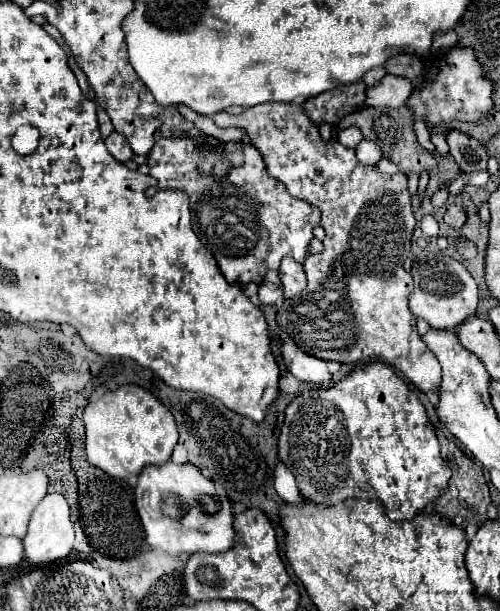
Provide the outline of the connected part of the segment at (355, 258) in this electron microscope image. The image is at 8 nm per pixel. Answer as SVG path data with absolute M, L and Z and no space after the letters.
M265 103L245 109L241 115L213 113L207 115L217 127L243 127L249 141L261 151L271 177L285 183L287 191L321 209L321 227L325 229L325 251L305 261L307 287L295 299L285 299L279 307L277 323L291 339L309 355L323 361L359 365L361 361L381 361L403 373L423 393L439 393L439 361L421 341L415 317L409 311L409 295L413 277L403 269L403 261L411 249L411 233L415 217L411 211L411 195L407 193L405 175L383 175L375 167L359 165L355 149L345 149L337 139L323 143L319 129L309 123L299 103Z

